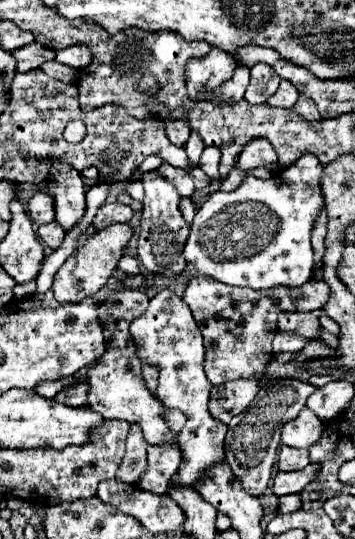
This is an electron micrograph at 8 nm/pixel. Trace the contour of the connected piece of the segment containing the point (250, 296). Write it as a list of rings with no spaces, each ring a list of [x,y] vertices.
[[[192,277],[182,299],[190,307],[206,347],[204,371],[212,385],[222,385],[232,379],[262,379],[268,361],[272,359],[272,339],[276,319],[282,311],[316,311],[330,299],[330,287],[324,281],[308,281],[300,289],[268,289],[254,291],[248,287],[230,287],[210,277]]]

